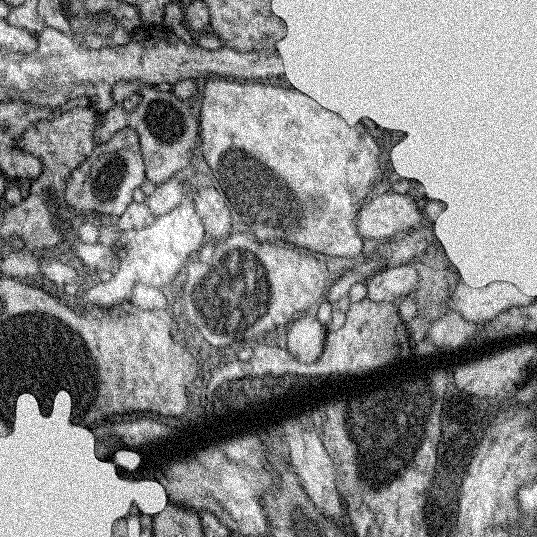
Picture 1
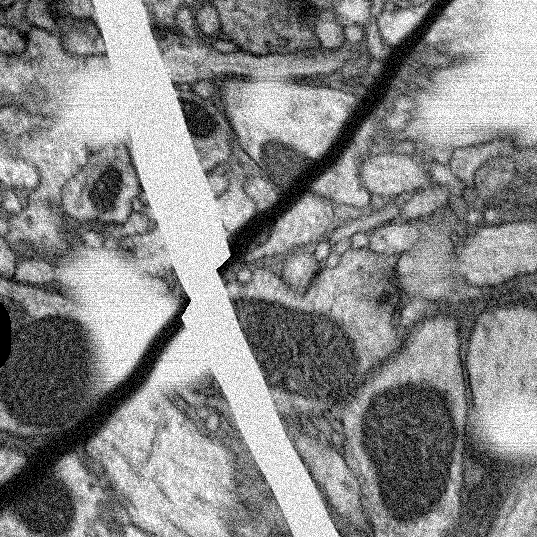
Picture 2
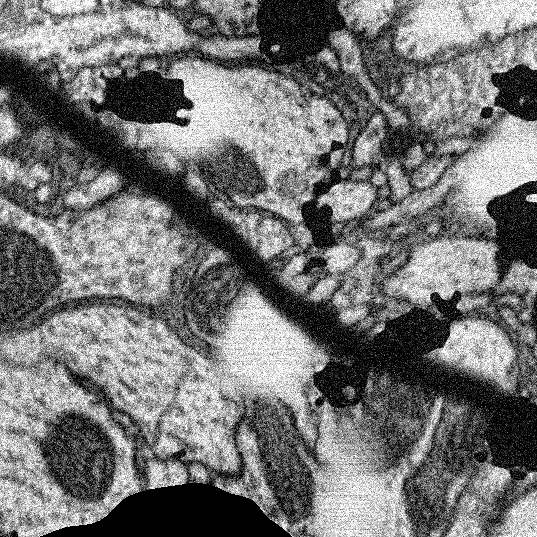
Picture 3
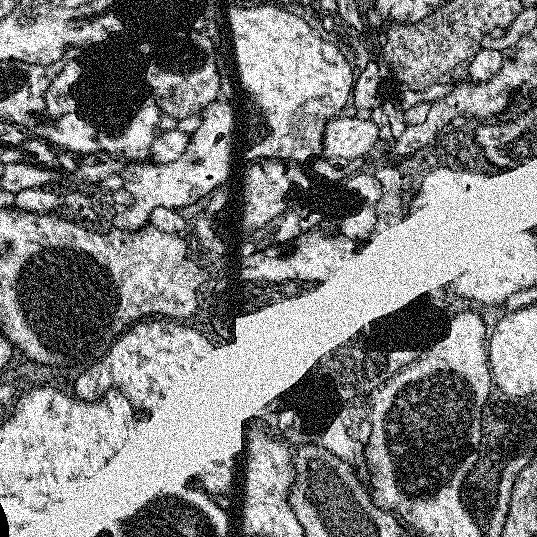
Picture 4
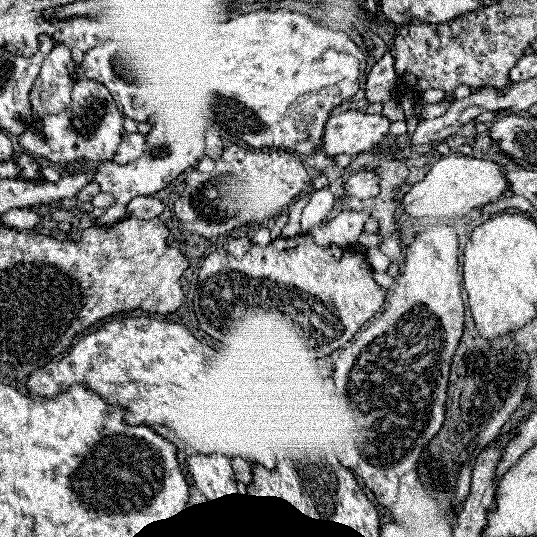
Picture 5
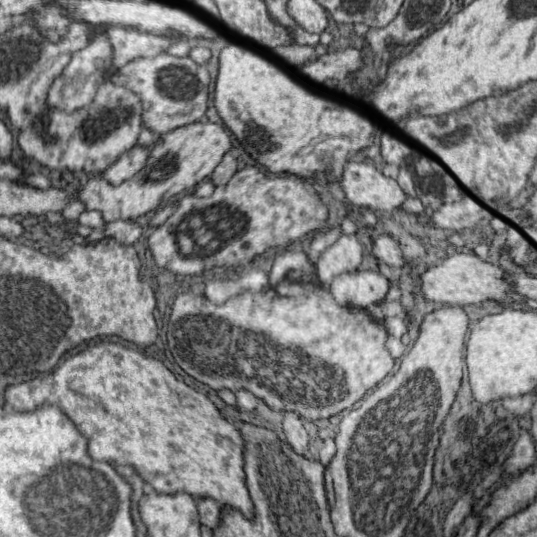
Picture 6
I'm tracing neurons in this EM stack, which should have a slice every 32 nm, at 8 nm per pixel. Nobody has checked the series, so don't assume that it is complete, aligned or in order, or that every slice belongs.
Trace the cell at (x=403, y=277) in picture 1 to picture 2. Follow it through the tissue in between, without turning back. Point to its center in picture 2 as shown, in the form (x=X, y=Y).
(x=397, y=238)

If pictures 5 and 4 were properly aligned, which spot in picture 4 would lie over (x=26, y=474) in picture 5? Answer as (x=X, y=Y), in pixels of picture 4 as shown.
(x=51, y=478)

